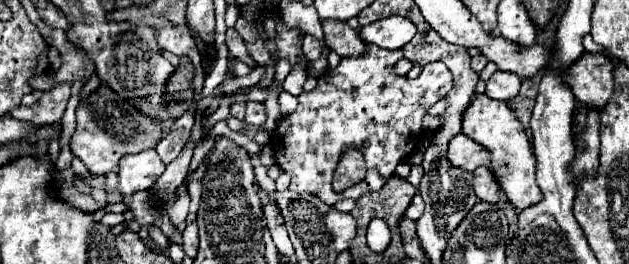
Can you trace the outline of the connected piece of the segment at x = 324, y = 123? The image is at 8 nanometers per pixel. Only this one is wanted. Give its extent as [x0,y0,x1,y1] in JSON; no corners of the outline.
[274,44,452,206]

